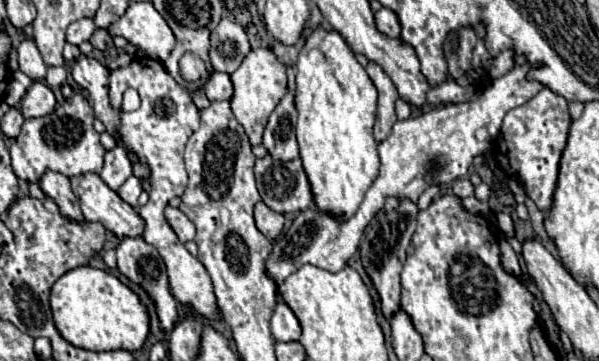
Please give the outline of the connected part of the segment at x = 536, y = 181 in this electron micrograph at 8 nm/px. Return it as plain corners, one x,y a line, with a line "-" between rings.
538,92
532,100
522,104
520,108
510,110
504,116
500,136
496,142
496,162
508,174
518,178
524,184
524,190
530,200
542,210
548,212
552,208
552,198
558,184
560,158
568,142
570,132
570,112
568,100
556,92

